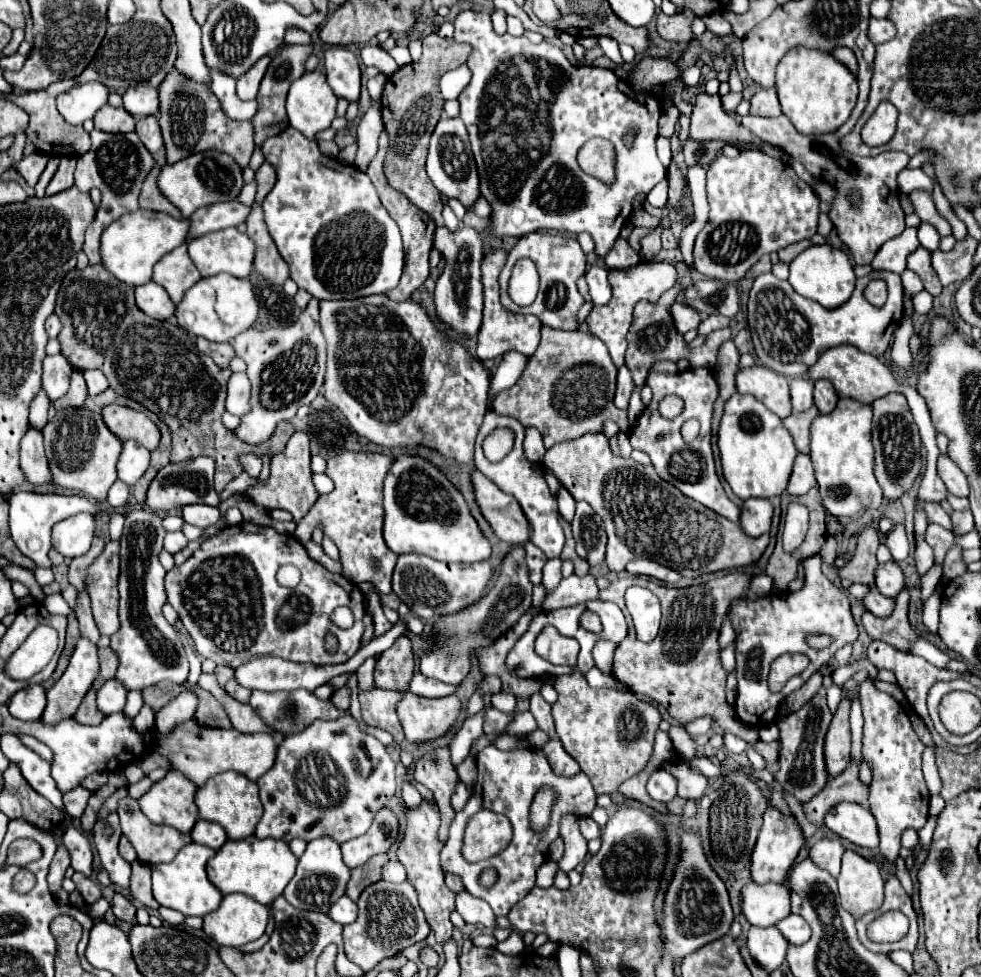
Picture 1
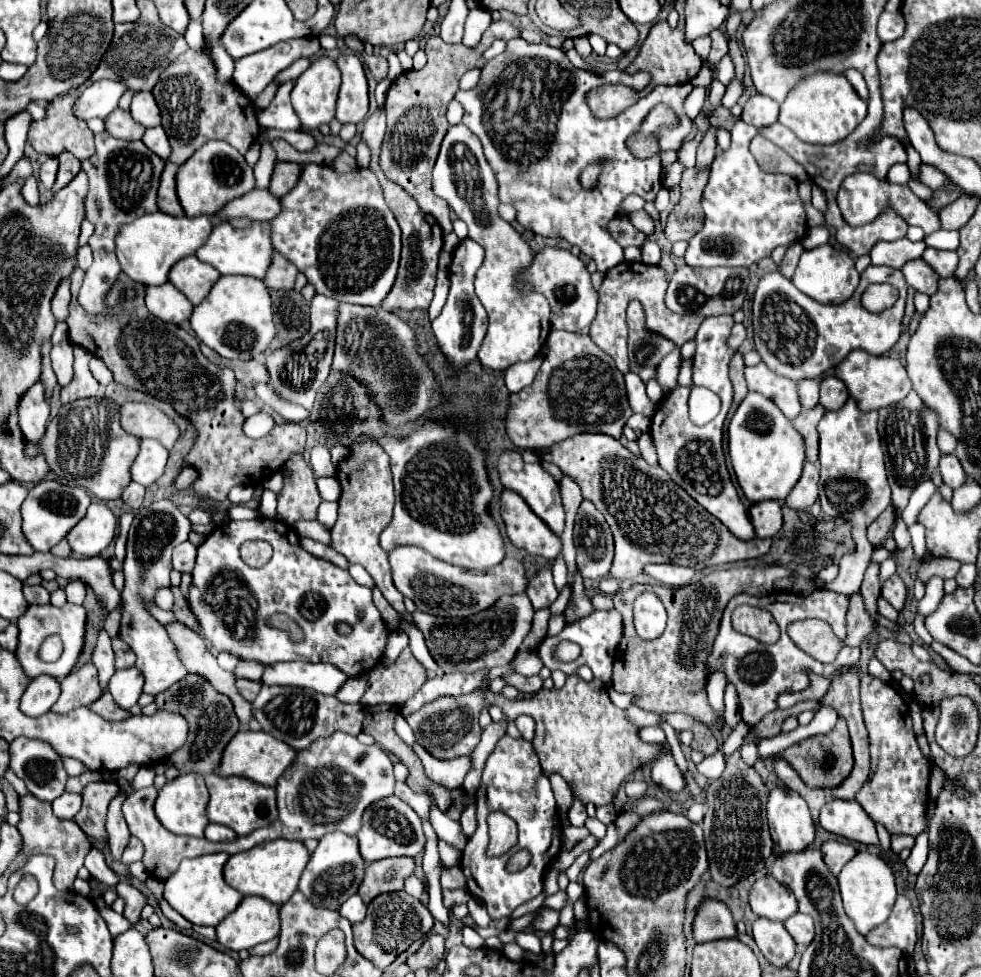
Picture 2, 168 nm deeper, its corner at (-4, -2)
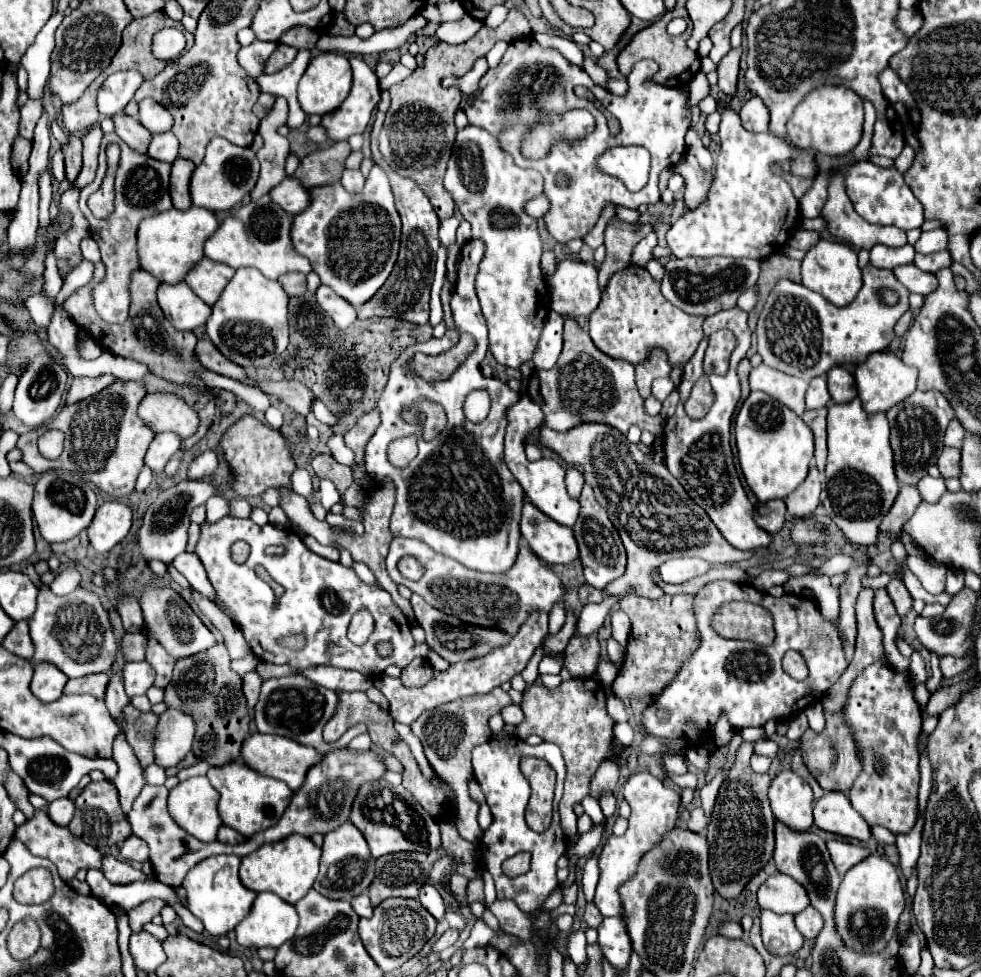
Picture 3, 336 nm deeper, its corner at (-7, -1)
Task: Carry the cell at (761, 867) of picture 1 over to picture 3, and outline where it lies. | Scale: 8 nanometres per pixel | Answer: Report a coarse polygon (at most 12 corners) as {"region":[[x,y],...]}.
{"region":[[784,770],[770,784],[774,818],[812,828],[812,788]]}

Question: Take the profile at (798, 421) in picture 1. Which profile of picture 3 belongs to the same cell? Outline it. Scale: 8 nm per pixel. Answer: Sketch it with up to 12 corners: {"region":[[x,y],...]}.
{"region":[[826,408],[806,410],[802,420],[812,428],[820,472],[826,466]]}

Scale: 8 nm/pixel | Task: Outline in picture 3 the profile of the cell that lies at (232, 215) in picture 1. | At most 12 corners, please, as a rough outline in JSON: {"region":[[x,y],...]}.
{"region":[[282,180],[270,196],[290,214],[310,204],[310,190]]}

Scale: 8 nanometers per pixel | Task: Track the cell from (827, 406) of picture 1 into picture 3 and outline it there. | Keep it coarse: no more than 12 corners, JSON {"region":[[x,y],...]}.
{"region":[[842,366],[828,372],[834,402],[856,398],[854,376]]}

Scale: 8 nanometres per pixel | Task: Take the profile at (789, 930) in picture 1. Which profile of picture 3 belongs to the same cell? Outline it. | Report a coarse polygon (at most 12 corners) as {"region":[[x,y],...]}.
{"region":[[808,906],[796,914],[804,938],[816,938],[824,926],[820,912]]}

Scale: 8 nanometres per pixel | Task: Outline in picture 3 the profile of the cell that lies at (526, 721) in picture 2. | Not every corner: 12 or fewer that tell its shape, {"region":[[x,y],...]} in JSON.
{"region":[[508,704],[502,714],[506,724],[518,726],[524,720],[520,706]]}

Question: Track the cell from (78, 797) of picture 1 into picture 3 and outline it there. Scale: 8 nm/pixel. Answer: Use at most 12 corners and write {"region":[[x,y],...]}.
{"region":[[70,798],[50,802],[46,814],[54,824],[68,826],[74,816]]}

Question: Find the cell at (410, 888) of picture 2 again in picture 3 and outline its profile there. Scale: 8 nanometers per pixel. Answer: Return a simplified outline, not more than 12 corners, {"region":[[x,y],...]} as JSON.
{"region":[[424,884],[418,900],[440,922],[444,900],[432,884]]}

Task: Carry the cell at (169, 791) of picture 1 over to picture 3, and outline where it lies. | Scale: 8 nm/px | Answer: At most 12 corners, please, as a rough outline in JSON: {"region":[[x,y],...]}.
{"region":[[206,776],[170,790],[172,818],[202,842],[214,842],[220,794]]}

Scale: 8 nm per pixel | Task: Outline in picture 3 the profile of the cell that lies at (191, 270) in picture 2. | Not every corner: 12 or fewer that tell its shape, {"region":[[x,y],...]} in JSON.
{"region":[[200,260],[186,284],[214,306],[234,268]]}

